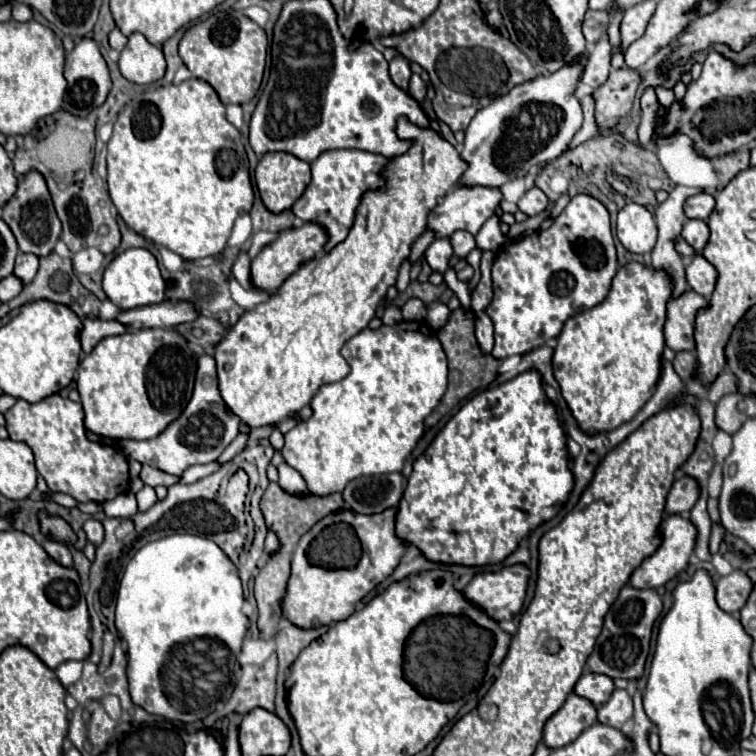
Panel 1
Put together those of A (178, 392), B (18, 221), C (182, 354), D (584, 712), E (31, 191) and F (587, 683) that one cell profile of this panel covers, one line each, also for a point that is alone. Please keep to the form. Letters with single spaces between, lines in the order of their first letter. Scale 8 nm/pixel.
A C
B E
D
F

